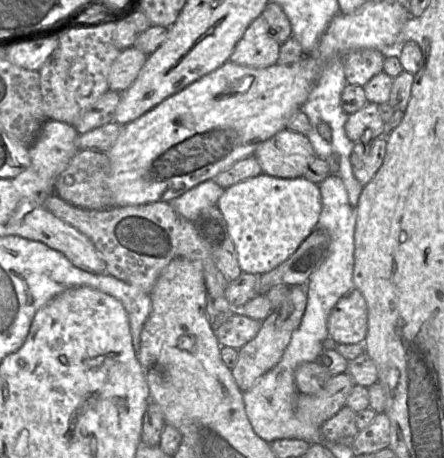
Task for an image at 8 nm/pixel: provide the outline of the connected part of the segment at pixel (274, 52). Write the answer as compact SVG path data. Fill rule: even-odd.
M259 16L237 43L229 61L254 68L269 67L277 63L280 47L281 44L269 35L265 19Z

